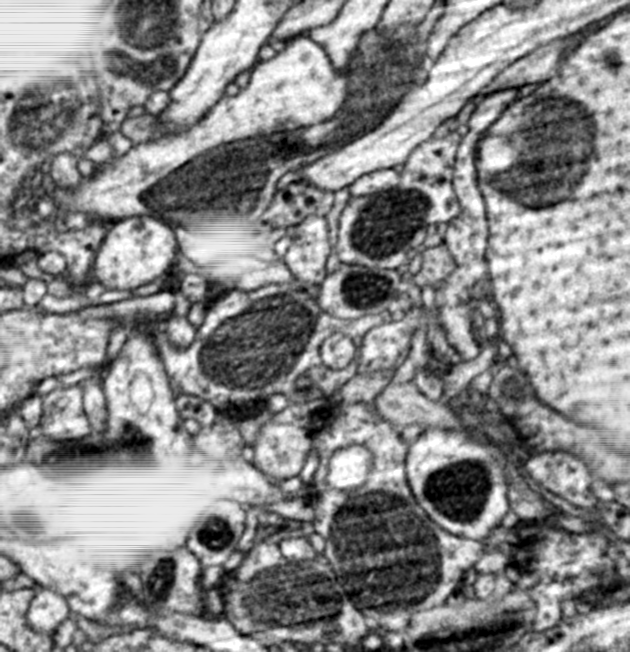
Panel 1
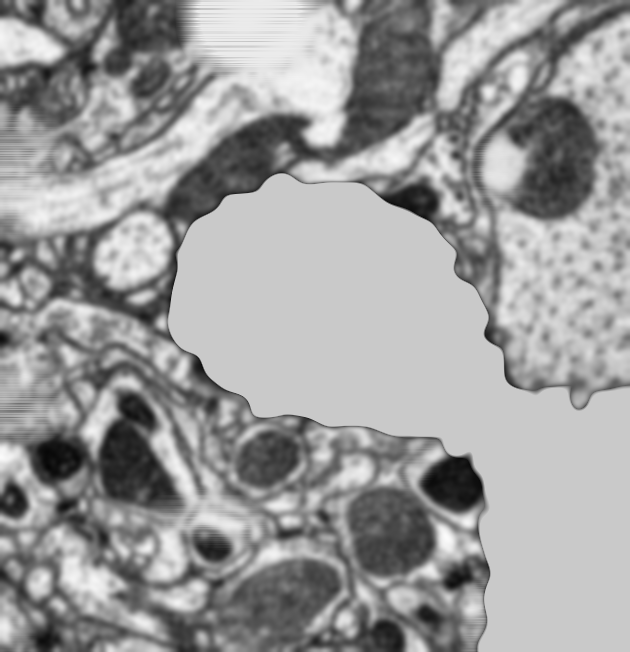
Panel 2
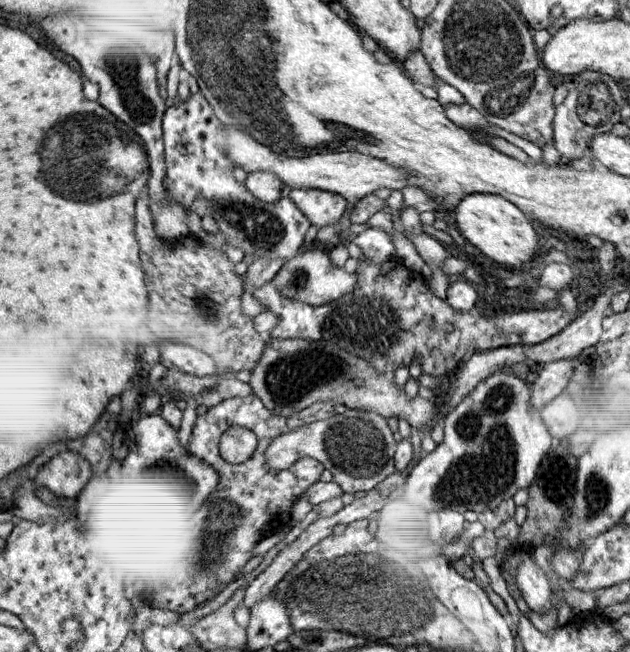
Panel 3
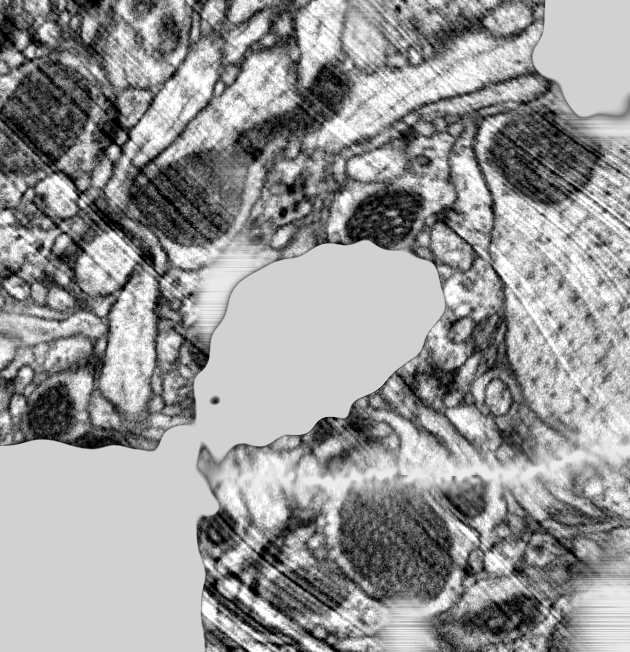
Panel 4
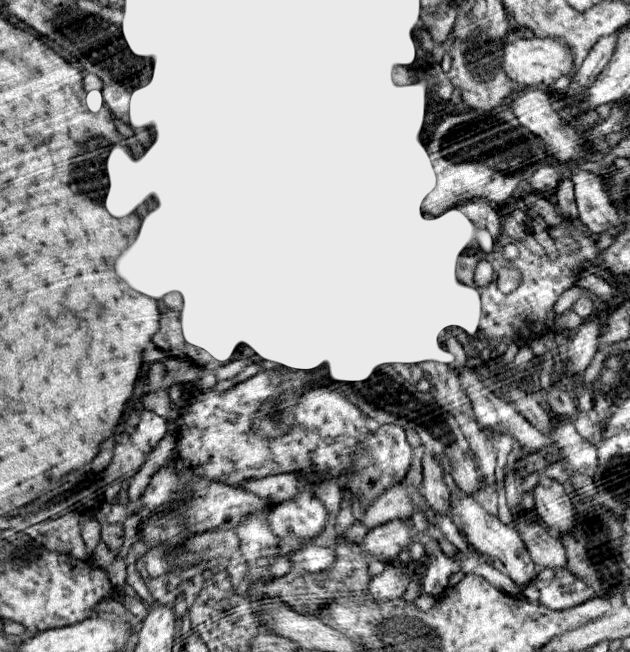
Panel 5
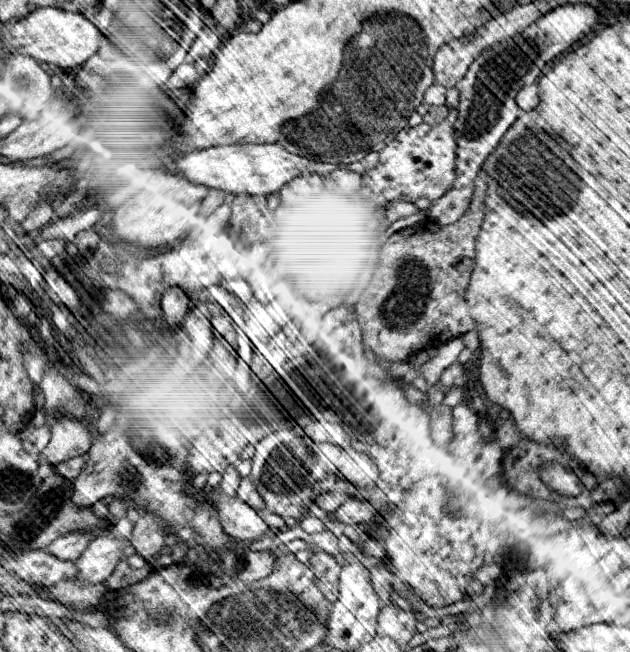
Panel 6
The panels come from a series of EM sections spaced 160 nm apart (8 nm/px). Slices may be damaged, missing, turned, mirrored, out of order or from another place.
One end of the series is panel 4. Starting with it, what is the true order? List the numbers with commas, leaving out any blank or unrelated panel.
4, 1, 2, 3, 6, 5

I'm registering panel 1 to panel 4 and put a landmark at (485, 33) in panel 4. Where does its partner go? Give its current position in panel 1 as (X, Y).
(500, 22)

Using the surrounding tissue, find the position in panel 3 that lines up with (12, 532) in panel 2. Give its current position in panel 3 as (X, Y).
(579, 560)

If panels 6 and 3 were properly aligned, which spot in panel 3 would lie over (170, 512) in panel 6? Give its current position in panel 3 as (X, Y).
(466, 495)

